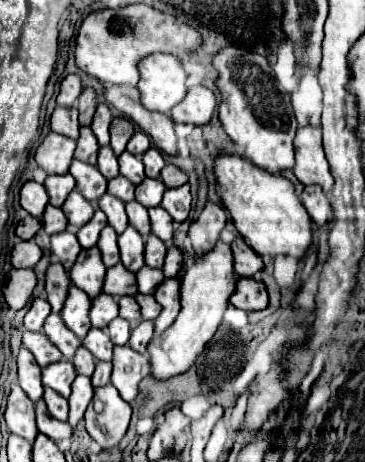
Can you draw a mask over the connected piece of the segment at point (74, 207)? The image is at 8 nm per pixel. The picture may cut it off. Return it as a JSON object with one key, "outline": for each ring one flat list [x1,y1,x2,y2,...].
{"outline":[[76,189,70,193,70,197,64,201,62,211,68,219,68,223,76,229,80,229,84,223,90,221,90,217,94,215,94,205,90,201,86,201]]}

